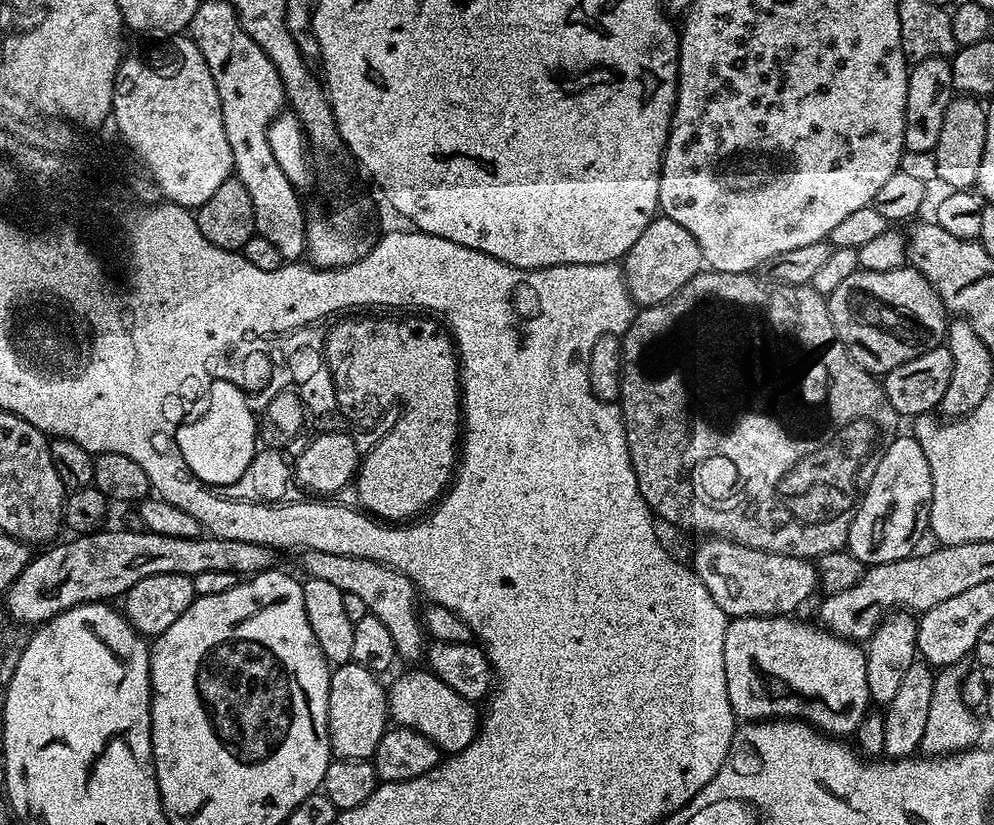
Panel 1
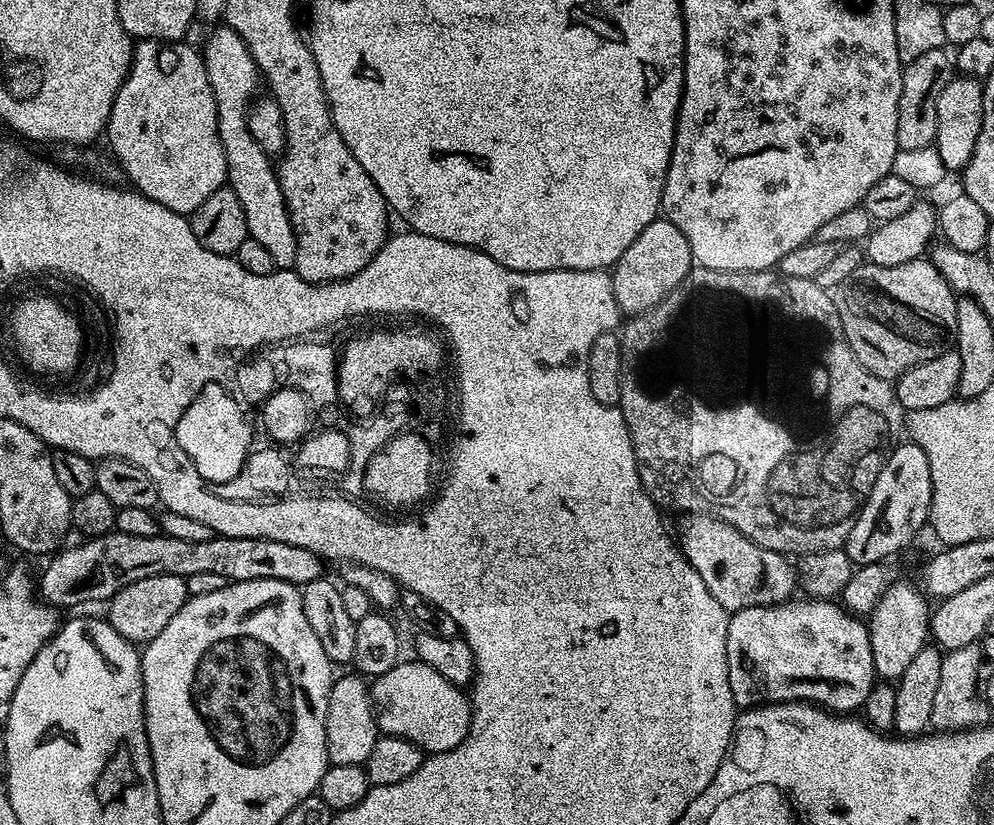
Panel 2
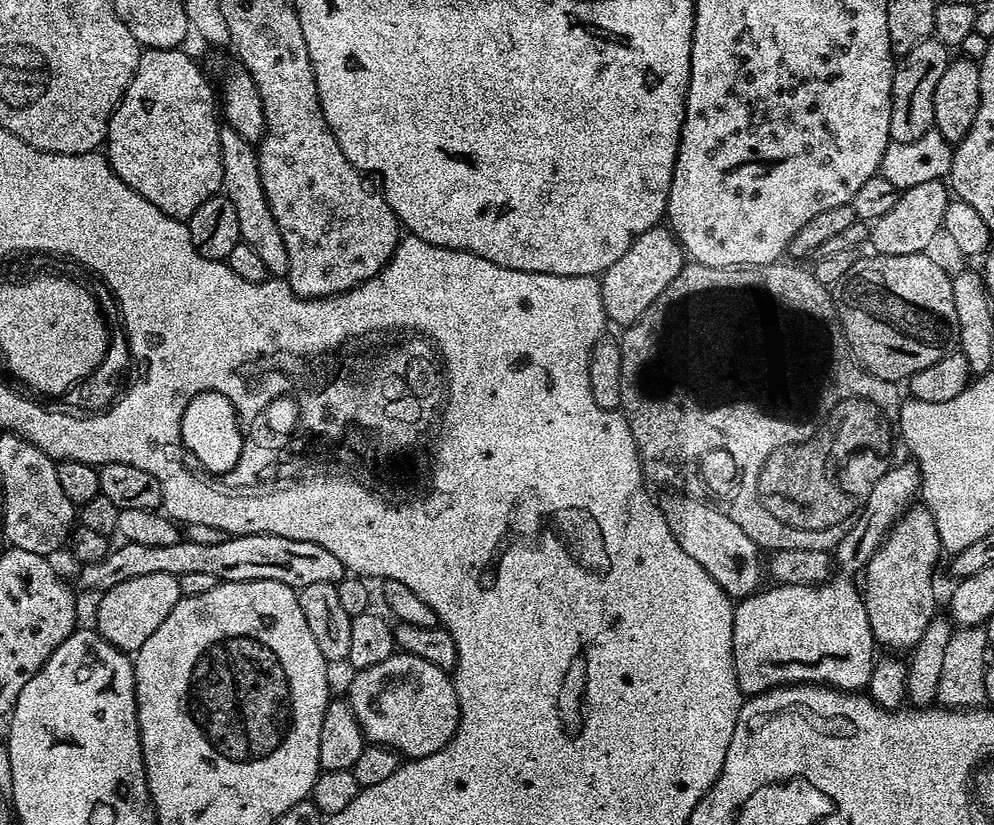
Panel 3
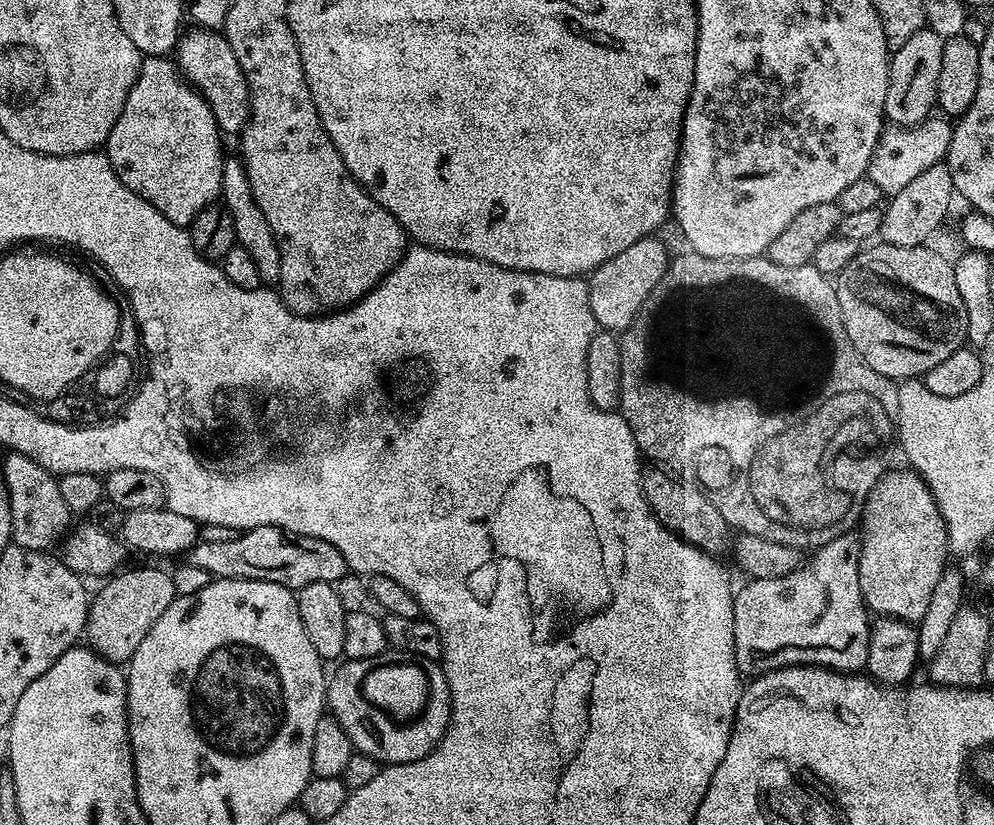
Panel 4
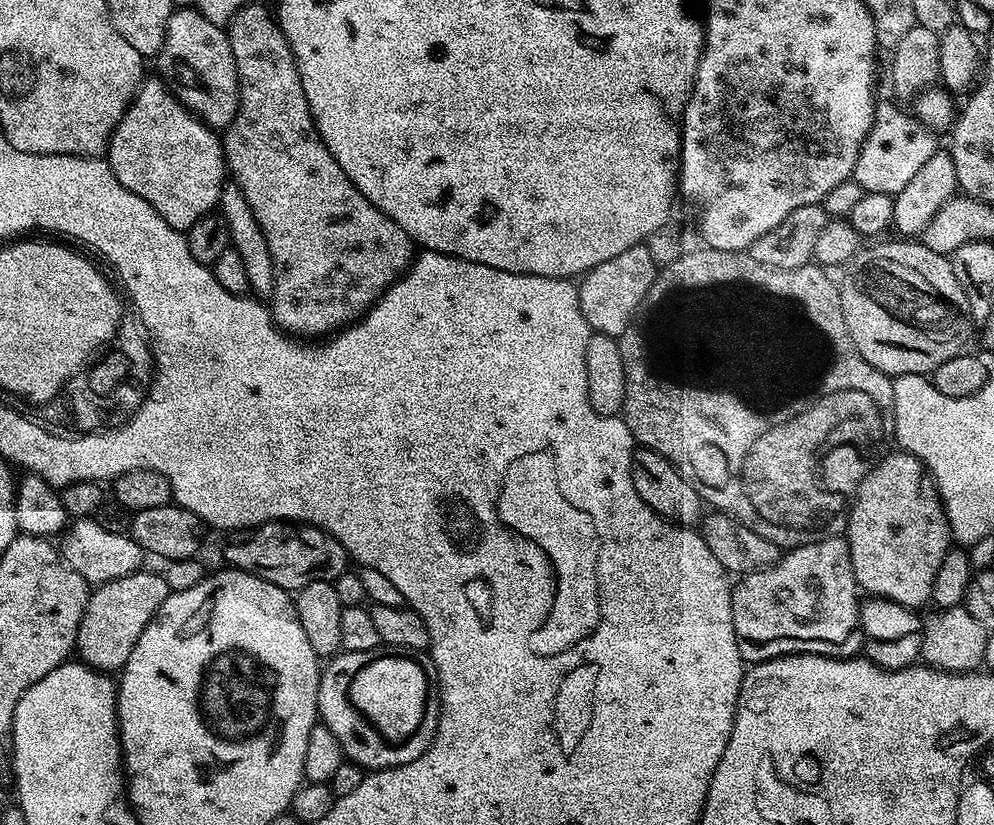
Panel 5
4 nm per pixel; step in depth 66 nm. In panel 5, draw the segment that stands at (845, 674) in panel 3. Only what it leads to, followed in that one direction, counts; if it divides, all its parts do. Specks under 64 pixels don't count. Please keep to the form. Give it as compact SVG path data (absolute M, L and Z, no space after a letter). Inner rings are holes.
M831 536L785 551L769 568L749 572L741 580L744 581L732 589L732 613L740 657L749 665L779 656L793 656L799 652L837 658L856 658L861 655L864 642L864 634L860 631L862 596L854 578L850 550L844 536Z

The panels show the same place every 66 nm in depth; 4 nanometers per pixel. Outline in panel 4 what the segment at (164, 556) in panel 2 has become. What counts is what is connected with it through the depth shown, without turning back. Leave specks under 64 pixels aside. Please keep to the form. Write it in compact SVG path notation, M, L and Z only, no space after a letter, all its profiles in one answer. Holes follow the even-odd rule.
M278 526L249 528L247 532L241 532L238 538L230 538L230 542L200 540L187 551L186 560L187 563L199 566L200 569L209 572L212 577L221 580L261 580L281 584L293 590L310 586L310 582L335 584L338 578L342 578L350 570L342 554L338 554L338 550L330 546L330 542L322 542L322 538L317 536L299 536L282 530Z

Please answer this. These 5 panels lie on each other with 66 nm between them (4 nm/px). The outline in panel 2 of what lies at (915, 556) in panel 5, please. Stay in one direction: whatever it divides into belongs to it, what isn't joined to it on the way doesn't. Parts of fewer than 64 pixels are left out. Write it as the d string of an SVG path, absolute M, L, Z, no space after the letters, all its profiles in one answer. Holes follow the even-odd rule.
M906 581L889 583L880 594L880 601L867 617L868 637L874 654L877 677L884 682L899 681L906 668L918 652L930 640L930 603L929 597L919 587Z

